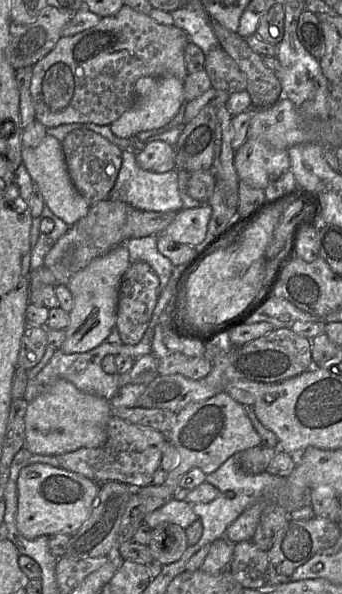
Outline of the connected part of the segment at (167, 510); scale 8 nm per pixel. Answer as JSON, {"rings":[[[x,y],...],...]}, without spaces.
{"rings":[[[172,498],[162,507],[143,516],[143,524],[151,529],[161,523],[173,523],[186,529],[194,521],[199,520],[198,515],[193,511],[192,505],[184,500]]]}

